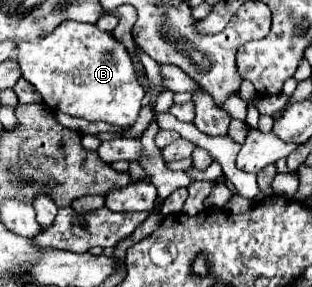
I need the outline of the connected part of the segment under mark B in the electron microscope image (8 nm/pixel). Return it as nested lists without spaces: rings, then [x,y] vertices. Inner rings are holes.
[[[63,22],[57,26],[53,34],[43,38],[41,42],[21,42],[19,44],[19,66],[23,72],[23,78],[35,86],[35,90],[43,96],[43,102],[51,110],[61,110],[71,116],[79,116],[91,122],[107,122],[113,126],[133,126],[139,118],[141,100],[145,96],[143,88],[137,82],[133,60],[115,38],[115,34],[101,30],[97,24],[83,24],[83,22]]]

